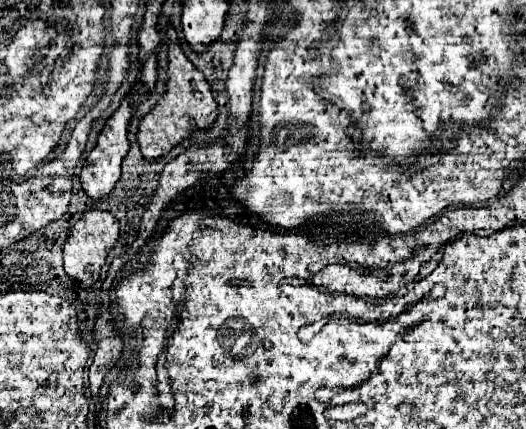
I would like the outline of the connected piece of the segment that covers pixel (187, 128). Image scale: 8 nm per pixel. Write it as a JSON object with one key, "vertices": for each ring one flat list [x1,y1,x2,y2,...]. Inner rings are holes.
{"vertices":[[174,42,170,44,168,58,170,58,168,92,164,94,160,104,142,120,138,132,138,144,146,160,166,156,174,146,182,144,196,130,210,130,218,116,218,104,212,96,210,84,206,82,202,72,184,56,184,52,178,46,174,46]]}

